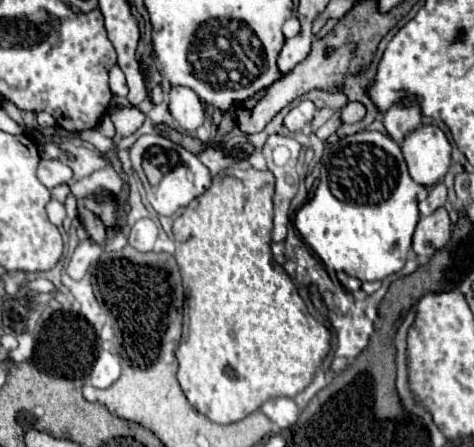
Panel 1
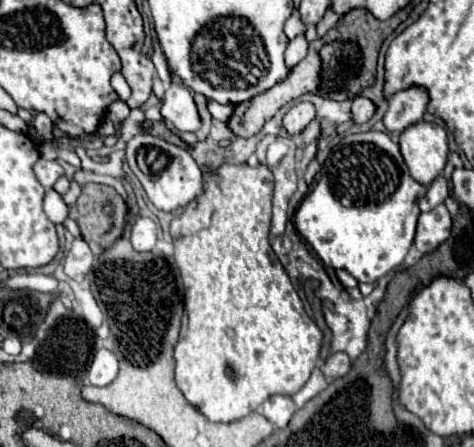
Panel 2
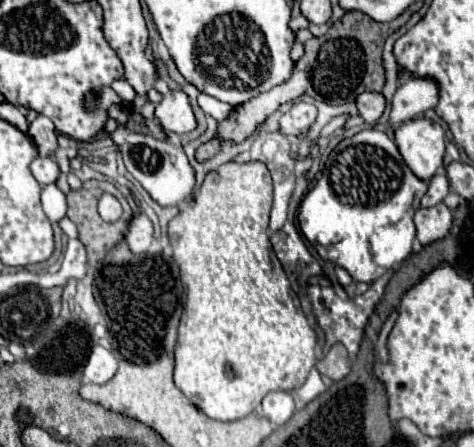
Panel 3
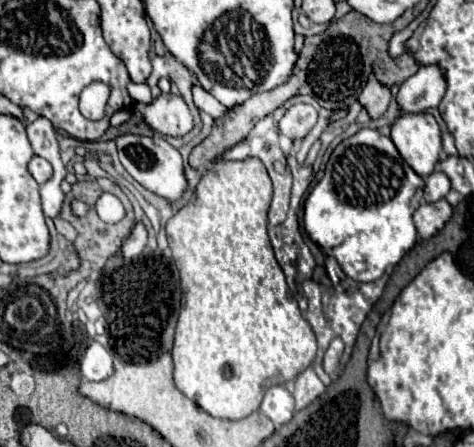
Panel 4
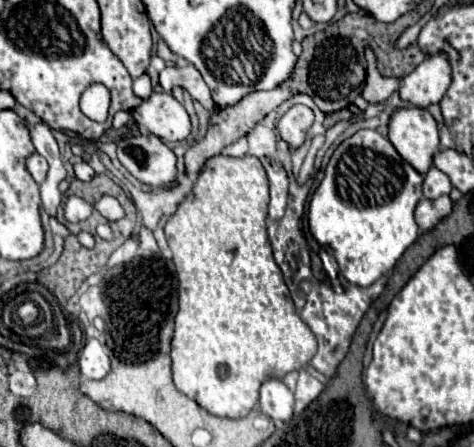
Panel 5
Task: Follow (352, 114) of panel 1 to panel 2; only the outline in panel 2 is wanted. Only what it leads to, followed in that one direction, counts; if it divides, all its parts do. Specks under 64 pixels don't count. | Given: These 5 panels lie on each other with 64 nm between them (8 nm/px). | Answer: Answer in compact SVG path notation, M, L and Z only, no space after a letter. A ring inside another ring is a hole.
M354 98L352 112L354 112L356 124L364 124L364 122L370 122L370 118L376 114L376 104L368 98Z

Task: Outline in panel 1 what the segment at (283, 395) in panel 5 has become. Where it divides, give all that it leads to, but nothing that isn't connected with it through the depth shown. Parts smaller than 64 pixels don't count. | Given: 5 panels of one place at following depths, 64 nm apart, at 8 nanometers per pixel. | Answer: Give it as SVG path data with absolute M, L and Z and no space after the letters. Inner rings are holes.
M270 398L262 412L278 426L278 428L290 428L300 414L300 408L294 404L292 398Z

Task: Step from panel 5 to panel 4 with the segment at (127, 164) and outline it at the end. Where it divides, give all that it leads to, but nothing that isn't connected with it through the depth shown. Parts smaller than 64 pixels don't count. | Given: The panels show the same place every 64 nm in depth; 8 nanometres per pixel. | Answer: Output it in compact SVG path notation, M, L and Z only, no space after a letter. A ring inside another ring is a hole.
M126 134L116 138L118 146L118 156L126 172L138 180L144 188L156 192L164 200L178 200L182 192L186 190L186 178L184 178L184 168L182 168L182 156L174 146L170 146L160 134L154 136L134 136Z

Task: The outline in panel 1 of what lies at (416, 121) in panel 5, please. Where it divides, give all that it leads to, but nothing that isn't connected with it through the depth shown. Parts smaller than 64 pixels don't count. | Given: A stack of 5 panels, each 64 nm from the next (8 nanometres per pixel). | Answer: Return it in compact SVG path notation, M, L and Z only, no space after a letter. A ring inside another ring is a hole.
M432 124L418 126L402 142L402 154L412 180L428 188L448 172L450 152L446 134Z

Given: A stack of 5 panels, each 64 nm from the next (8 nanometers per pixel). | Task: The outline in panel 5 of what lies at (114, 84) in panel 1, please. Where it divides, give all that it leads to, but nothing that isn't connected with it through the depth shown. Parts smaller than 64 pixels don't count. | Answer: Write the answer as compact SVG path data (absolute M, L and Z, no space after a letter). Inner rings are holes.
M148 74L138 76L138 78L134 80L132 90L134 90L134 94L136 94L136 96L140 96L142 100L146 100L146 98L150 96L150 92L152 92L152 86L150 86L150 76L148 76Z

